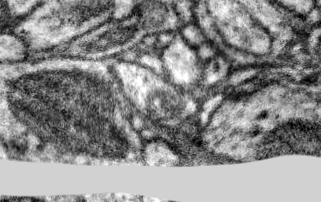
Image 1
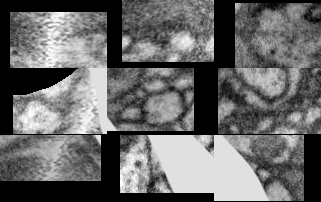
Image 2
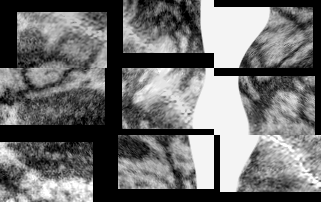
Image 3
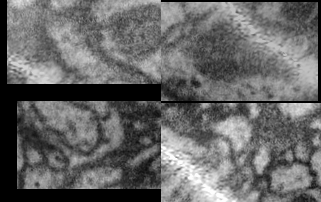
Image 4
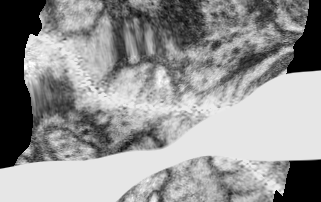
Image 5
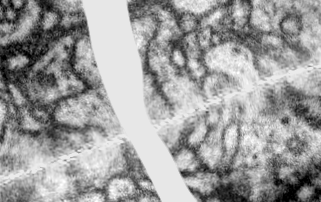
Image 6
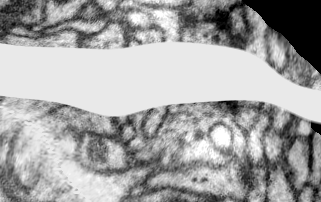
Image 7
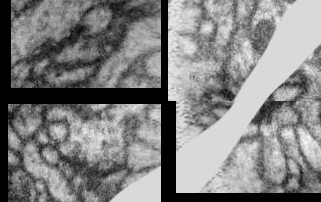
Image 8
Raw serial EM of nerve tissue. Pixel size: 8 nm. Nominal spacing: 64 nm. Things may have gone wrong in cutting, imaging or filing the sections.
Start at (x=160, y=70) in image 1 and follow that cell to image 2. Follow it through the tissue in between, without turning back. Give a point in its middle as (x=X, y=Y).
(x=133, y=113)

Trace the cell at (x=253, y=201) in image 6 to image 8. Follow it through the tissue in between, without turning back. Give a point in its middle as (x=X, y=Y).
(x=99, y=141)

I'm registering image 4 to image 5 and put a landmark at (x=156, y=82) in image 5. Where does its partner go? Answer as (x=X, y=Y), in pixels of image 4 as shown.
(x=277, y=8)

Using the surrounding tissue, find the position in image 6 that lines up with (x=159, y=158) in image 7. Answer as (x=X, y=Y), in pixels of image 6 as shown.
(x=251, y=106)

